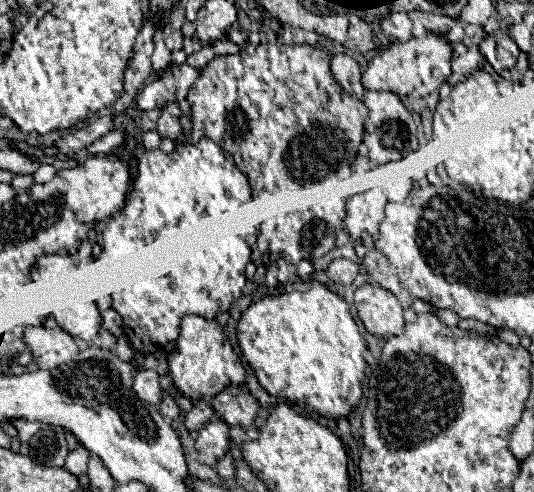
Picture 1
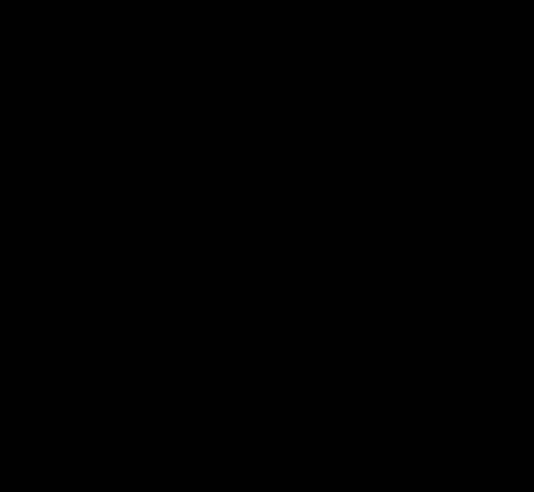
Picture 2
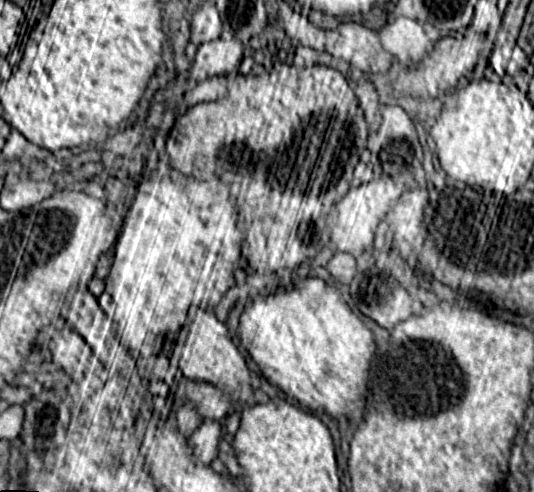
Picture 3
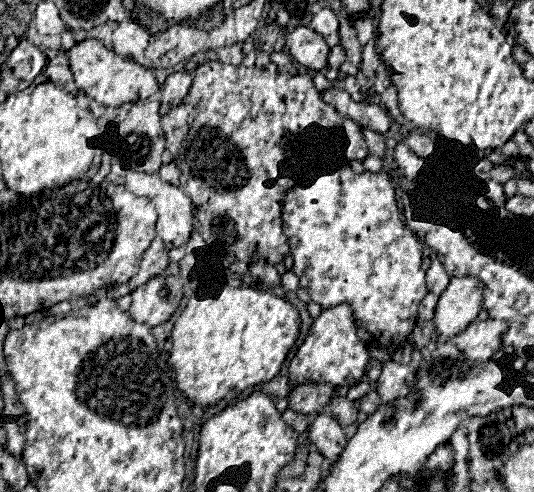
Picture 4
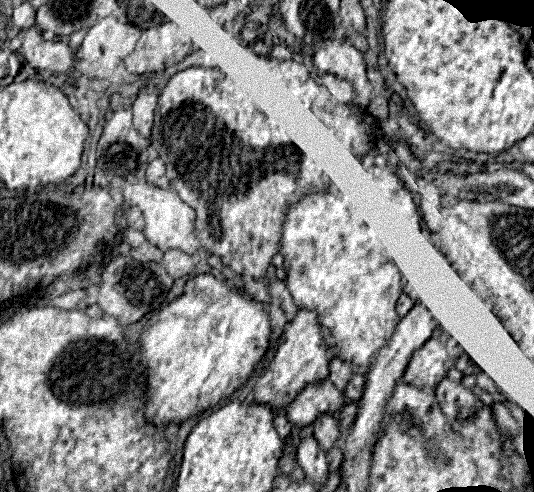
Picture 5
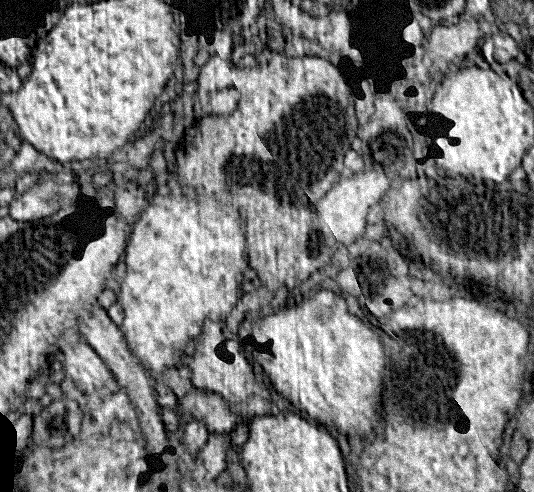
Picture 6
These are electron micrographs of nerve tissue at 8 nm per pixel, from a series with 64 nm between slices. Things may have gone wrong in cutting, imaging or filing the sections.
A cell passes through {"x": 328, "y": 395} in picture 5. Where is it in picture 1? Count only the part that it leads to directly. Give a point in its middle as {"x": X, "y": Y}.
{"x": 237, "y": 406}

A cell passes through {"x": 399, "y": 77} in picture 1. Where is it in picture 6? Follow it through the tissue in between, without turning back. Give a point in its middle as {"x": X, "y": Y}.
{"x": 447, "y": 43}

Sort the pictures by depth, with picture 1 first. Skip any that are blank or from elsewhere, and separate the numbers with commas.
1, 4, 3, 6, 5

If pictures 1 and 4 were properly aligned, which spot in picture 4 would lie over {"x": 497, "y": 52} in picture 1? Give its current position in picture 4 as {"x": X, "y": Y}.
{"x": 30, "y": 64}

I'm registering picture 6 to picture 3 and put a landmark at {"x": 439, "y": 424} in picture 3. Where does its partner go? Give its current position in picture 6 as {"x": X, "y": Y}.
{"x": 448, "y": 435}

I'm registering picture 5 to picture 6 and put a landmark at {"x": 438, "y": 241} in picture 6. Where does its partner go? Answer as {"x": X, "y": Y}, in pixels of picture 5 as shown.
{"x": 72, "y": 248}

